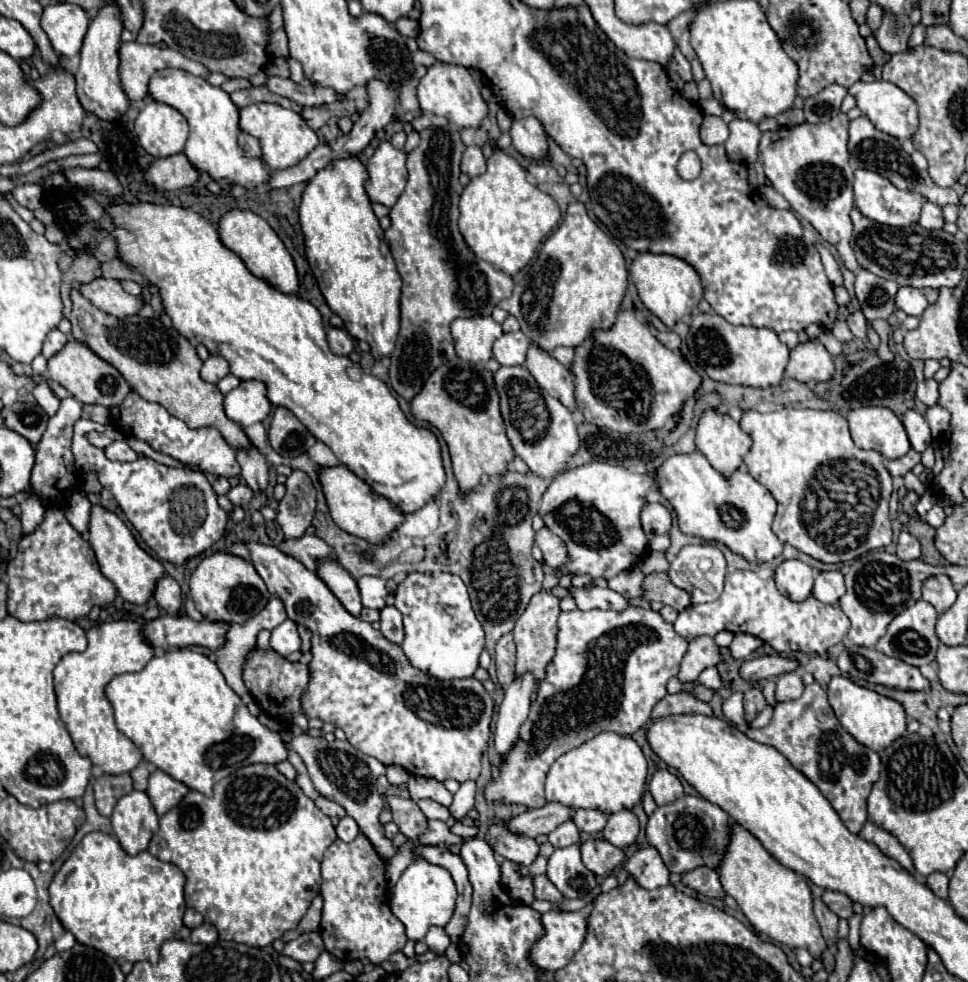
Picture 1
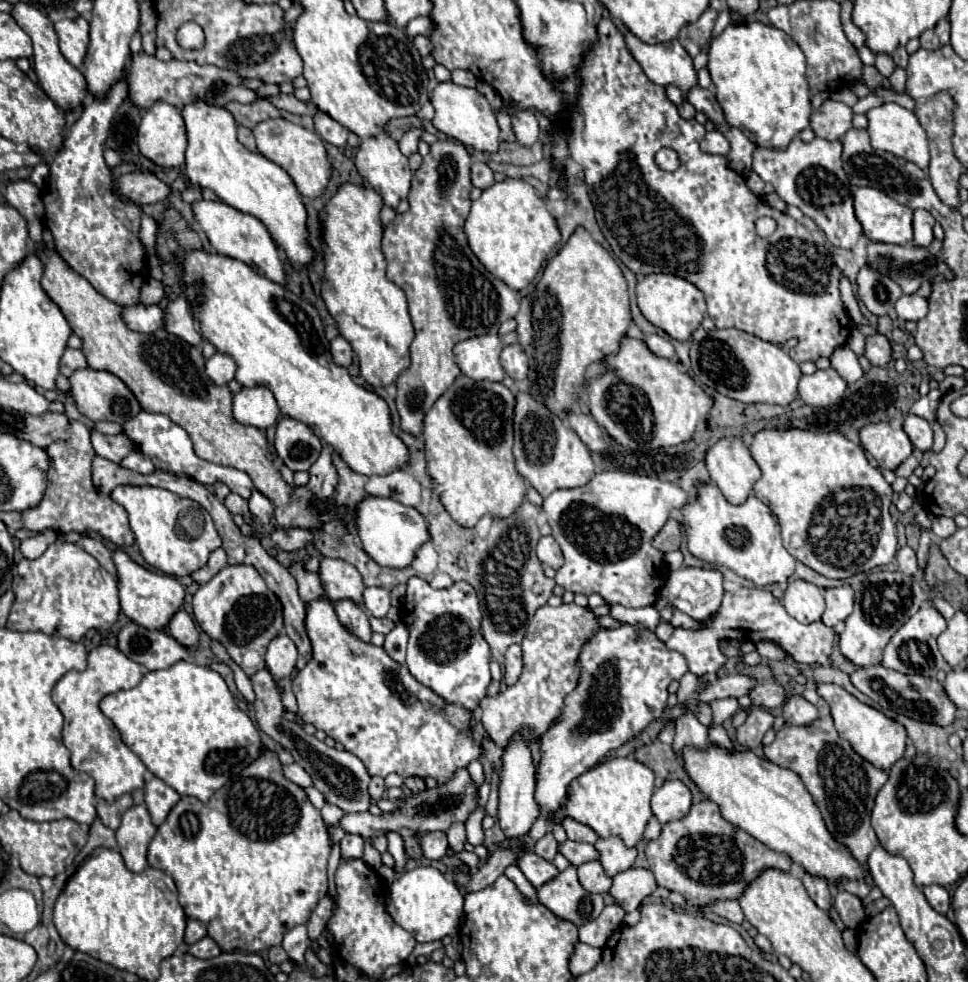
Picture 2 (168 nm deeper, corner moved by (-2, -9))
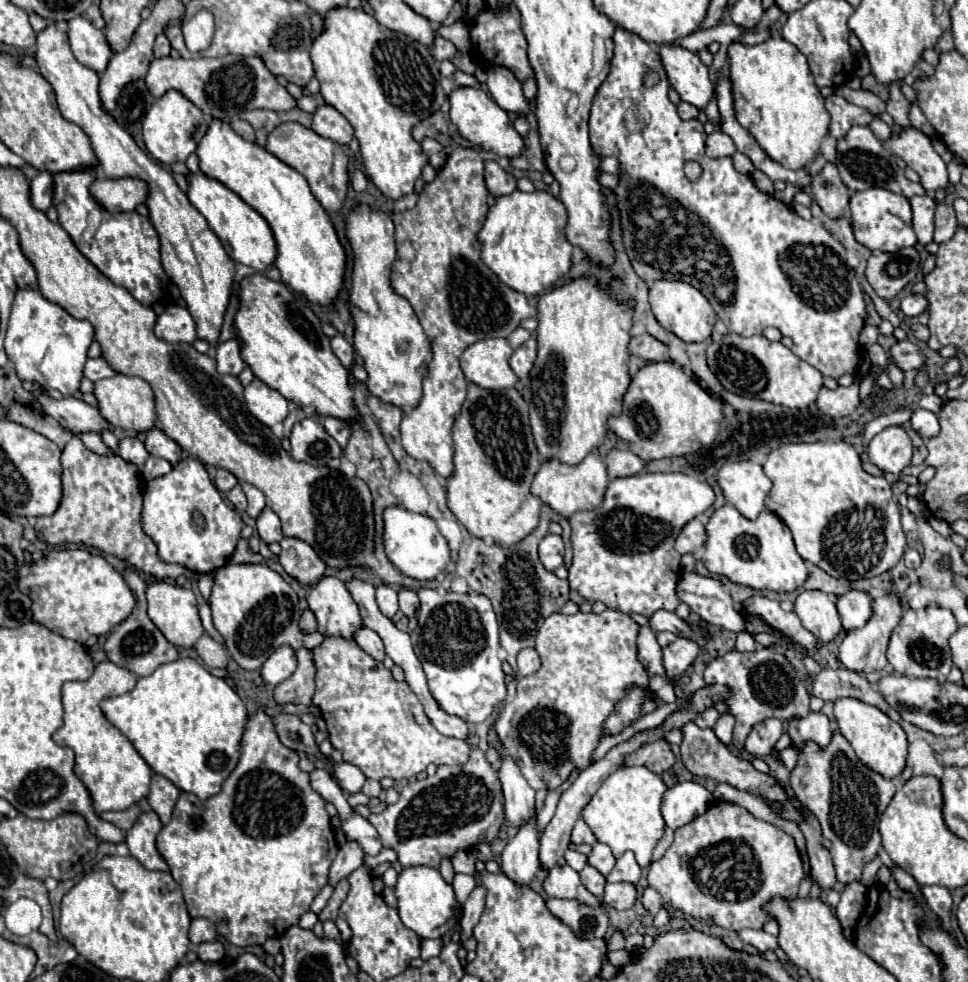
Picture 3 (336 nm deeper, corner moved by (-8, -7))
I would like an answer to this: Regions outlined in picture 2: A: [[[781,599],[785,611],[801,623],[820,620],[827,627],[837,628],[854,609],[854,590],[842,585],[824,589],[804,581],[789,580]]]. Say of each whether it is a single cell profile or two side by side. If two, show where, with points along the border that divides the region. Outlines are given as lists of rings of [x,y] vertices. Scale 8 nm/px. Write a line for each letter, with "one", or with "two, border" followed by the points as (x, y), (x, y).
A: two, border (824, 589), (823, 599), (825, 607), (820, 620)

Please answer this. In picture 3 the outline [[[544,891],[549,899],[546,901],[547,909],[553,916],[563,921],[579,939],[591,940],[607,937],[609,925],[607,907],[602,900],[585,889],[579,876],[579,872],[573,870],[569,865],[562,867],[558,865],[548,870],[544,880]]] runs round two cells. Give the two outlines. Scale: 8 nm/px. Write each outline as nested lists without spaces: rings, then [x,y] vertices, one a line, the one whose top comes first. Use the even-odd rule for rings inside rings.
[[[558,865],[548,870],[544,880],[544,891],[549,898],[570,899],[579,901],[587,906],[599,908],[602,900],[585,889],[579,876],[579,872],[569,865]]]
[[[549,898],[547,909],[563,921],[579,939],[591,940],[607,937],[608,911],[604,904],[599,908],[570,899]]]

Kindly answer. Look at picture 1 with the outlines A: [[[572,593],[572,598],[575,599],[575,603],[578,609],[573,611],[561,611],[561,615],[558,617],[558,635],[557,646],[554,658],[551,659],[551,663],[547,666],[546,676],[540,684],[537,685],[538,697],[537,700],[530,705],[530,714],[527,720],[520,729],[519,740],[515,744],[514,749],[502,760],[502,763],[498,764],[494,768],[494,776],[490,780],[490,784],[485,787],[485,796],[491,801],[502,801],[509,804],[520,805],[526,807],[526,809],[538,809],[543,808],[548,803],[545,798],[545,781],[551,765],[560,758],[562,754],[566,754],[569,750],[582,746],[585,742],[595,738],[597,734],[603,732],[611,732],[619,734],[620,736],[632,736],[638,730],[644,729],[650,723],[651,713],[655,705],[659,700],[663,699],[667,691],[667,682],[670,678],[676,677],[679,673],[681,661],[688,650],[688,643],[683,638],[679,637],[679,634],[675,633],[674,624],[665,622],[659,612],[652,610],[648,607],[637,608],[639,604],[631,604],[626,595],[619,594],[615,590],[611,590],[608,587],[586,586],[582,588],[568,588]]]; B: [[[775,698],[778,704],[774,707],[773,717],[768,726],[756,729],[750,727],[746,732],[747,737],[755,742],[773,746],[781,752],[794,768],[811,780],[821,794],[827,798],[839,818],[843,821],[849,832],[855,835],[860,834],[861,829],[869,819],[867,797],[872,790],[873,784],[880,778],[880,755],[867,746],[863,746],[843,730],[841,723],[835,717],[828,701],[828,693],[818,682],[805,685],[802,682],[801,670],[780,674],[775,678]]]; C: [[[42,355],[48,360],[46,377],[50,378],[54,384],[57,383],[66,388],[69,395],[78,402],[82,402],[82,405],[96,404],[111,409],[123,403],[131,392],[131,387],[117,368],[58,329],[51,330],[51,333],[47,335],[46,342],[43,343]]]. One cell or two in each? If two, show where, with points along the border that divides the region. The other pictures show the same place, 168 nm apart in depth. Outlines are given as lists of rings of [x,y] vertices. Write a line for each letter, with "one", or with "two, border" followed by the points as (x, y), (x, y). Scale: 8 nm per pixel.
A: two, border (630, 604), (620, 610), (578, 609)
B: two, border (806, 685), (799, 697), (778, 703)
C: two, border (71, 338), (60, 349), (48, 361)

